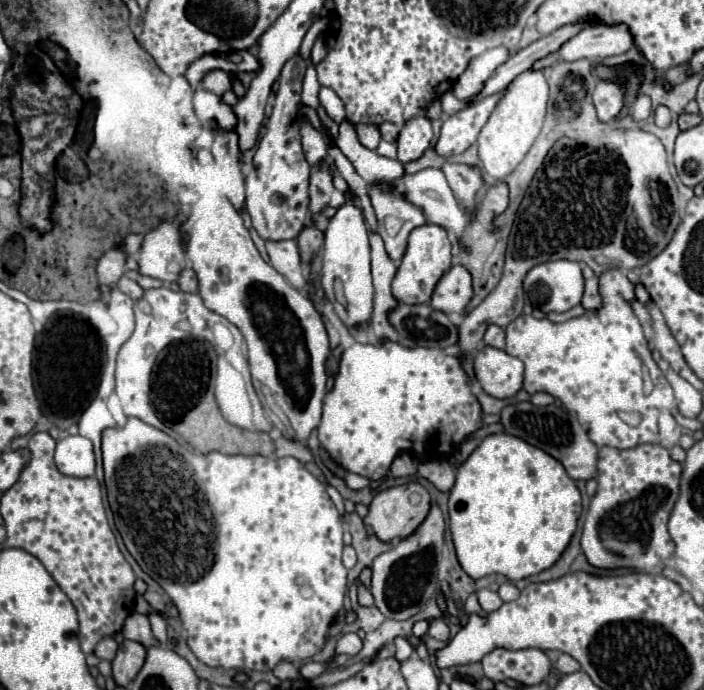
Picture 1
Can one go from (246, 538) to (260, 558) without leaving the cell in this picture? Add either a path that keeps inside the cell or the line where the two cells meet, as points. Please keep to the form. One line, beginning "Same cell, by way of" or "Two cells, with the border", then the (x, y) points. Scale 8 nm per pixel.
Same cell, by way of (267, 544)

